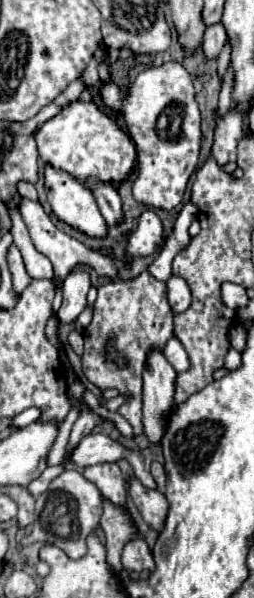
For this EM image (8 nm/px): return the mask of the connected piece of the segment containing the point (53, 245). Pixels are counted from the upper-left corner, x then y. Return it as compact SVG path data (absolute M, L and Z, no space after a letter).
M22 197L20 209L22 209L22 219L26 221L26 227L28 227L28 231L30 231L30 239L34 241L34 247L36 247L40 253L44 253L44 255L52 261L52 265L54 265L54 279L52 279L52 281L54 281L56 285L60 285L60 283L68 277L68 273L70 273L74 267L80 267L80 265L92 267L98 275L108 275L108 277L114 277L114 275L116 275L116 267L114 267L114 263L112 263L110 257L100 255L98 251L86 247L86 245L80 243L78 239L74 239L74 237L66 235L64 231L60 231L60 229L50 221L50 217L48 217L48 213L44 211L44 207L42 207L40 201L32 201L32 199Z

